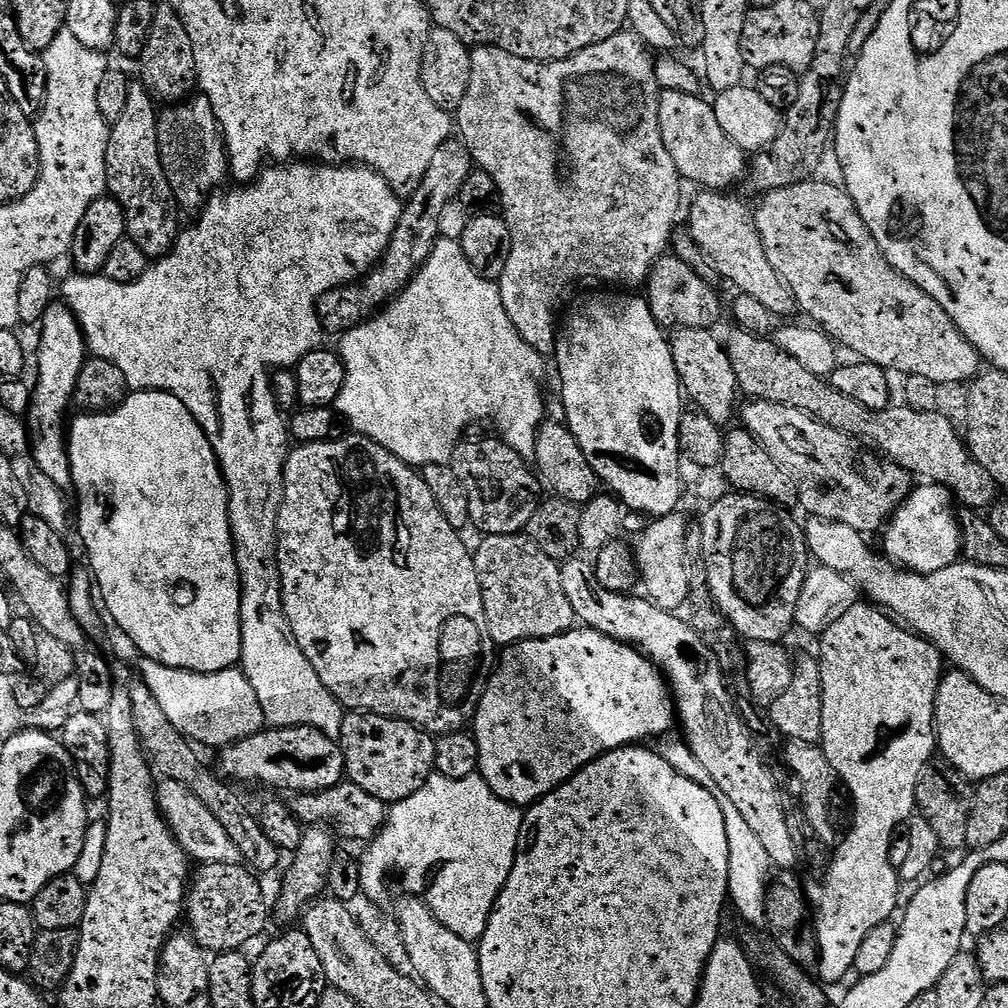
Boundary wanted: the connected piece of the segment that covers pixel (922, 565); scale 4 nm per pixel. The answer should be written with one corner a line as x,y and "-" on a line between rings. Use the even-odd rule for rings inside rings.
921,483
913,487
907,500
892,513
882,529
883,555
893,564
909,571
929,576
931,572
946,570
961,559
960,521
957,509
952,509
953,497
941,484

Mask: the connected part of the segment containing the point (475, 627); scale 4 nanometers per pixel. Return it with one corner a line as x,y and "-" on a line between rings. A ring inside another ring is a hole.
455,616
444,624
440,635
440,696
449,706
475,706
498,664
498,646
490,638
484,622

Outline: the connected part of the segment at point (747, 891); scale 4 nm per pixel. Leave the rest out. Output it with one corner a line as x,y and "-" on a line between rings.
683,739
667,740
663,741
664,745
659,745
660,757
666,762
670,762
670,766
674,766
674,770
678,770
678,774
682,774
682,778
690,778
690,782
698,782
698,786
702,786
702,790
710,790
710,794
714,794
714,802
718,802
718,806
722,810
722,818
726,818
726,843
730,845
728,900
731,907
732,904
736,907
737,914
746,923
763,925
767,914
768,887
774,876
770,854
766,854
761,840
752,833
750,825
743,820
742,814
730,802
730,798
726,798
726,794
722,794
722,790
718,790
718,786
714,786
714,778
710,778
710,774
702,767
702,762
698,762
698,758
694,758
694,754

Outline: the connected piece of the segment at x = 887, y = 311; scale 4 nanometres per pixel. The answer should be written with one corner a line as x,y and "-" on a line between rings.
813,178
801,184
786,186
782,190
769,192
761,199
764,201
758,206
755,205
754,208
756,229
762,238
766,258
770,258
770,266
774,266
776,273
784,279
784,285
792,291
792,297
796,299
799,311
801,313
804,311
814,323
821,324
824,327
823,331
831,336
841,349
849,348
856,355
853,357
869,364
876,364
889,373
899,374
900,376
918,374
921,378
930,378
930,382
941,386
947,386
947,384
961,384
961,386
964,386
975,380
982,368
980,355
977,354
973,344
961,334
958,326
954,326
950,314
946,314
946,310
942,306
938,306
938,302
934,302
934,298
930,298
930,294
926,294
926,290
914,286
914,282
910,282
901,272
894,270
894,266
890,266
890,262
882,254
878,242
874,242
874,234
870,234
866,222
862,222
862,214
858,214
854,202
849,198
843,187
839,183
827,184
826,181
820,179

